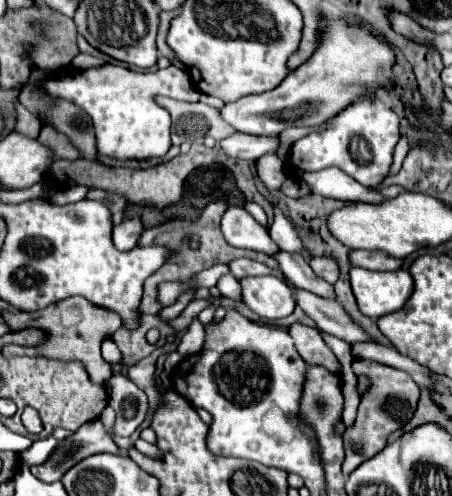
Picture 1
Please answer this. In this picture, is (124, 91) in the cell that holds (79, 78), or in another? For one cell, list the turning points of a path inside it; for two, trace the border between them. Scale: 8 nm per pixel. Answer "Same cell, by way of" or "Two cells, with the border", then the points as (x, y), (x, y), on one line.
Same cell, by way of (96, 90)

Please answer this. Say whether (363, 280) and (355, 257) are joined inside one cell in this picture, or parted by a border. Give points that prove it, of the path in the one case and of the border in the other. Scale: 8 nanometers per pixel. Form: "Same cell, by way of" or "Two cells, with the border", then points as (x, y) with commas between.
Two cells, with the border (352, 266), (379, 272), (390, 272), (401, 269)

